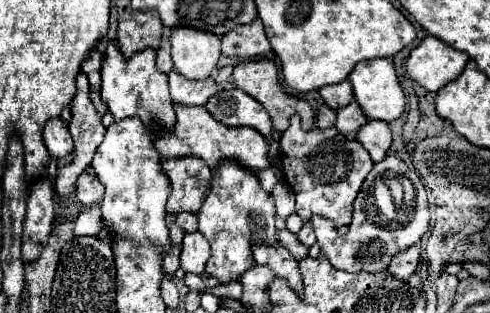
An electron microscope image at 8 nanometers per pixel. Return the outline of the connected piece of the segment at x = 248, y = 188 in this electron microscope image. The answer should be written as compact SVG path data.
M225 163L221 171L213 173L211 191L199 211L199 231L207 237L211 245L211 259L205 265L205 275L219 281L219 285L227 285L239 279L249 267L255 267L253 261L253 245L275 247L277 229L275 229L275 203L273 197L267 195L259 179L253 179L241 167L233 167L233 163Z

